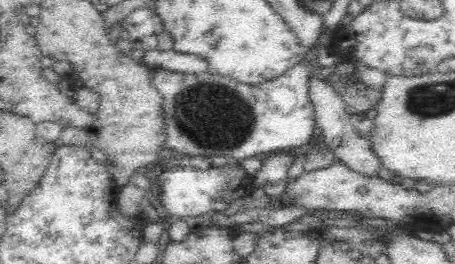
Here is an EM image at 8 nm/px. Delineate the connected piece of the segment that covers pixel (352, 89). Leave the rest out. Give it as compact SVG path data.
M338 62L336 71L329 76L329 80L334 83L338 93L346 101L346 110L350 115L366 114L377 106L383 95L383 89L364 84L350 62Z

